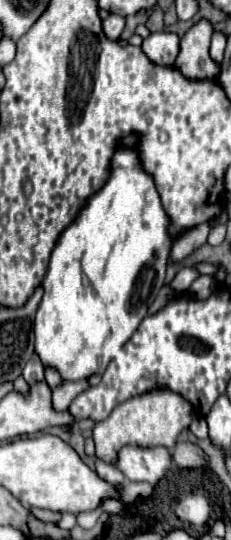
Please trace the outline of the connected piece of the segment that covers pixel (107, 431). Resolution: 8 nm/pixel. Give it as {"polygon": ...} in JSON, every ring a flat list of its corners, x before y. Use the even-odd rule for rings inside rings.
{"polygon":[[166,388,150,390,146,394,140,394,120,406,116,406,112,416,108,416,106,420,102,420,94,426,92,436,96,442,96,456,102,458,104,462,114,464,116,452,126,444,174,448,178,434,190,426,192,418,194,418,194,408,180,394,166,390]]}

